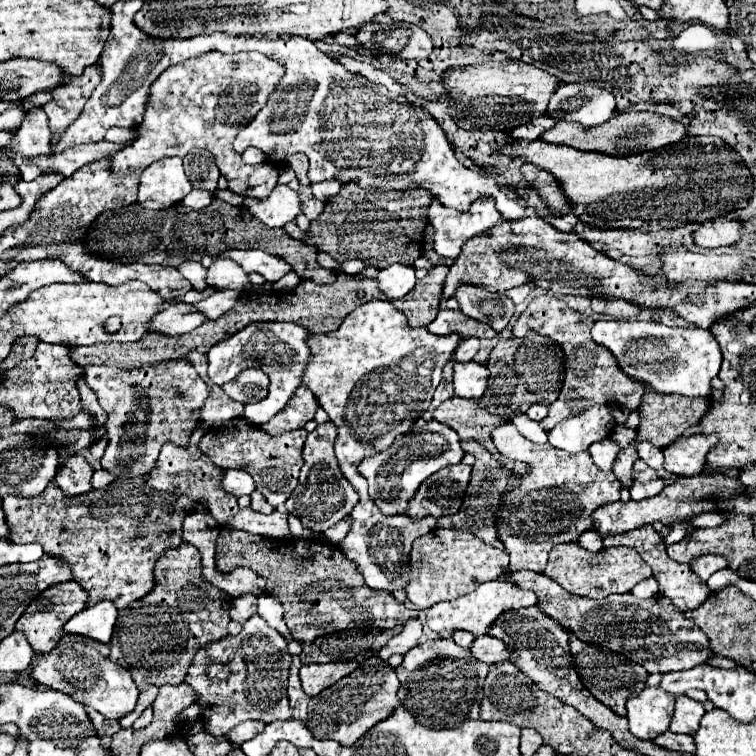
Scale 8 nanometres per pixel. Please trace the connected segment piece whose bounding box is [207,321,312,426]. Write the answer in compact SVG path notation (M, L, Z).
M260 321L246 325L244 329L236 331L228 339L216 343L207 353L208 377L216 385L226 385L232 381L244 367L258 367L268 373L270 383L268 395L257 404L248 404L244 407L244 418L251 424L259 426L269 421L288 401L292 399L292 393L302 385L302 377L306 373L308 361L312 357L312 351L308 349L308 337L310 333L296 323L278 323L278 321Z

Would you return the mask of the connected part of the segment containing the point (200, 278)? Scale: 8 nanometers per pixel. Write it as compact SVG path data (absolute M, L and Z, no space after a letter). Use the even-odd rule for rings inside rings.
M186 261L178 267L178 271L192 283L194 289L204 289L206 287L206 267L202 267L200 263L192 263L192 261Z

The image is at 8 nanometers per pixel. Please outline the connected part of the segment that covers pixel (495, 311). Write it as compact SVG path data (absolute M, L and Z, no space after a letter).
M460 285L454 297L458 299L460 311L464 315L486 323L496 331L502 331L516 313L514 303L508 297L478 285Z

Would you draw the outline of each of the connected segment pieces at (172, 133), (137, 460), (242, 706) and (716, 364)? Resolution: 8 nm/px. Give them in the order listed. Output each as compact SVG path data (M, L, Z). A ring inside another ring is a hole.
M216 51L168 67L152 83L146 115L138 127L138 139L114 155L112 167L120 173L136 169L142 173L142 169L163 157L183 158L192 148L210 149L232 192L245 197L266 197L278 183L278 167L268 161L244 164L240 153L232 149L232 141L262 105L268 103L268 97L276 91L284 71L286 69L280 63L262 53L224 55Z
M164 361L160 365L144 365L144 369L120 369L118 365L88 365L84 369L86 383L98 395L102 409L108 415L106 435L108 447L100 459L106 471L112 471L118 479L144 475L154 469L160 453L160 445L172 441L176 445L188 445L190 433L198 427L198 409L208 397L208 387L188 365L188 361ZM180 389L180 397L176 391Z
M252 615L238 635L228 635L220 639L220 649L228 653L232 649L232 681L200 681L200 661L194 659L186 675L186 683L198 693L198 703L202 705L202 719L208 721L208 733L226 735L232 727L246 719L256 721L276 721L290 719L292 709L288 705L288 667L290 653L286 651L286 639L272 629L260 615Z
M596 321L592 339L614 353L618 365L632 379L652 385L662 394L687 397L711 397L712 377L718 375L722 353L710 329L702 327L666 327L654 321Z

